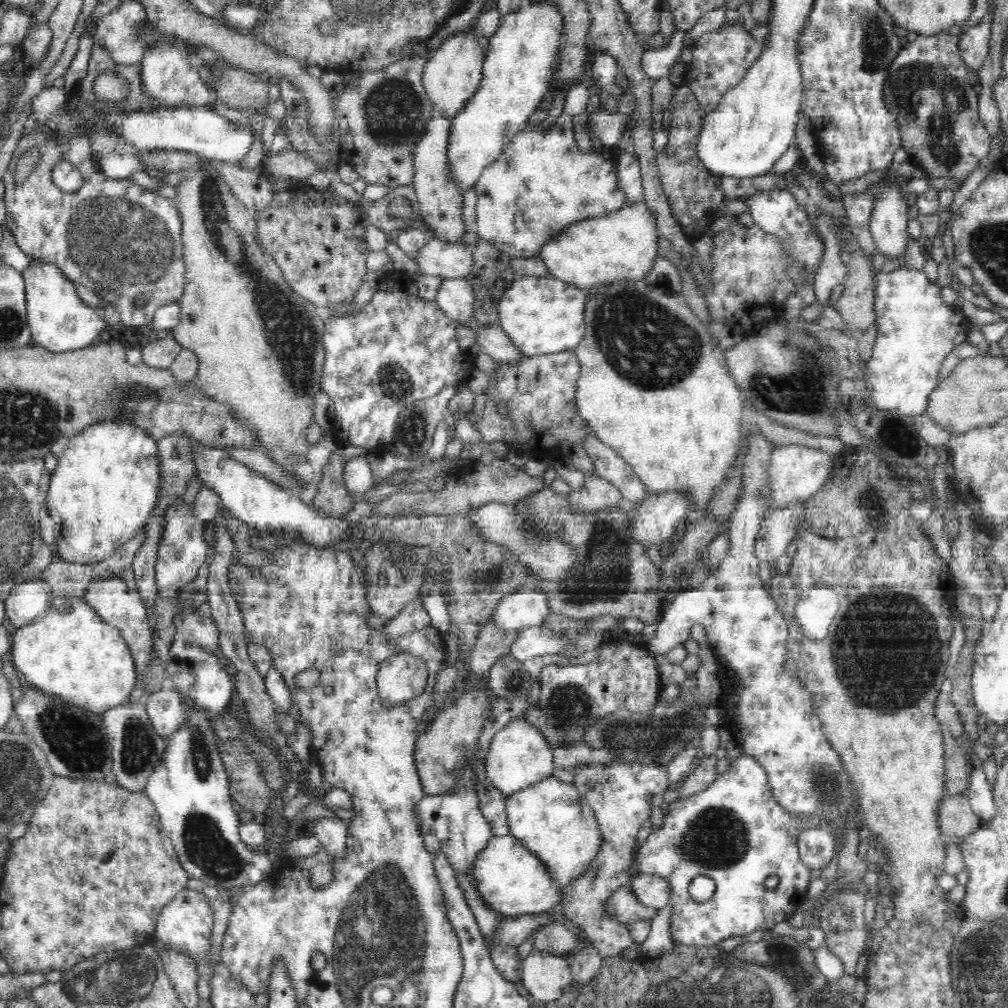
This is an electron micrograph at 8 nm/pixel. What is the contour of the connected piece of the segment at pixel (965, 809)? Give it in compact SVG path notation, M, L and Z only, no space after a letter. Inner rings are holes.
M965 794L945 796L939 804L939 829L941 834L954 842L961 843L981 824L982 819L970 806Z

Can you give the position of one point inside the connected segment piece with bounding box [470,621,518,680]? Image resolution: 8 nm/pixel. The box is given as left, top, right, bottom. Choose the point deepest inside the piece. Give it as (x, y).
(491, 644)

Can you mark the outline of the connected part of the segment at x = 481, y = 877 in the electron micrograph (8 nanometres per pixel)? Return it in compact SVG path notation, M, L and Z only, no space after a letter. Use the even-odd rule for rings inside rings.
M510 833L487 840L485 847L472 863L471 877L479 899L486 907L508 917L552 910L562 896L559 893L559 884L551 877L550 868Z

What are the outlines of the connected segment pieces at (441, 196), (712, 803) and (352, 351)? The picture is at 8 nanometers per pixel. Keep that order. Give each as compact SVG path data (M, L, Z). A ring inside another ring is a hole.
M434 115L425 122L425 131L421 139L417 140L414 148L413 188L418 194L419 212L422 212L428 226L434 230L436 237L442 238L448 243L462 242L460 236L466 234L462 223L462 209L464 202L464 190L460 189L452 173L451 162L448 161L448 143L451 132L451 118Z
M746 753L740 755L740 758L736 762L732 763L728 768L728 771L719 775L710 786L707 786L704 790L697 792L695 795L682 798L671 802L669 804L669 811L664 813L662 826L658 830L650 833L646 842L640 846L639 851L636 852L636 870L642 874L655 874L656 876L663 876L664 880L668 881L670 887L670 900L669 905L672 906L672 916L670 931L674 942L696 945L696 946L708 946L716 945L730 936L744 936L756 930L767 931L777 924L786 922L796 910L801 907L801 904L806 900L808 882L810 882L810 870L808 866L804 866L798 858L798 847L796 844L796 838L802 834L805 830L815 829L823 824L822 816L818 813L813 813L812 816L795 816L794 813L790 813L775 799L774 793L771 792L771 785L768 782L768 773L764 766L760 765L760 762L753 756L748 756ZM776 874L779 878L778 885L775 888L767 889L764 885L766 878ZM696 876L708 876L715 882L715 891L713 896L707 902L696 902L692 899L690 893L688 893L688 886L690 882L696 878Z
M401 271L387 272L386 274L382 274L381 279L379 280L379 288L380 290L378 290L378 294L374 295L374 298L372 298L370 303L360 311L360 314L331 314L331 316L325 320L325 330L323 334L325 352L324 368L321 369L320 374L320 390L325 392L332 402L334 402L336 422L333 424L332 429L338 446L359 446L368 451L375 451L377 453L386 450L392 444L399 416L405 408L412 406L412 404L418 400L424 400L424 398L432 398L432 396L436 396L444 386L463 383L472 371L466 352L460 350L458 341L456 340L455 332L457 322L444 314L444 312L438 308L436 302L422 302L422 300L418 298L417 284L413 278L410 278L405 272Z

